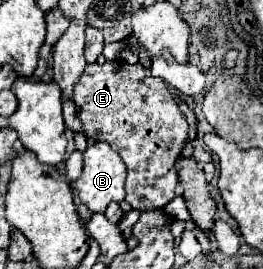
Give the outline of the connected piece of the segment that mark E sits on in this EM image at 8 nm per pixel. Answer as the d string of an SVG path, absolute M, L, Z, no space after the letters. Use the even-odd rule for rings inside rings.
M124 60L104 62L104 64L88 64L80 82L74 88L76 114L84 124L84 134L94 138L96 142L108 142L122 158L128 168L126 178L126 202L134 210L160 210L170 200L174 200L174 188L178 184L176 160L182 154L182 148L188 140L188 122L180 112L174 96L168 92L166 84L160 78L154 78L150 70L142 64L128 64Z

